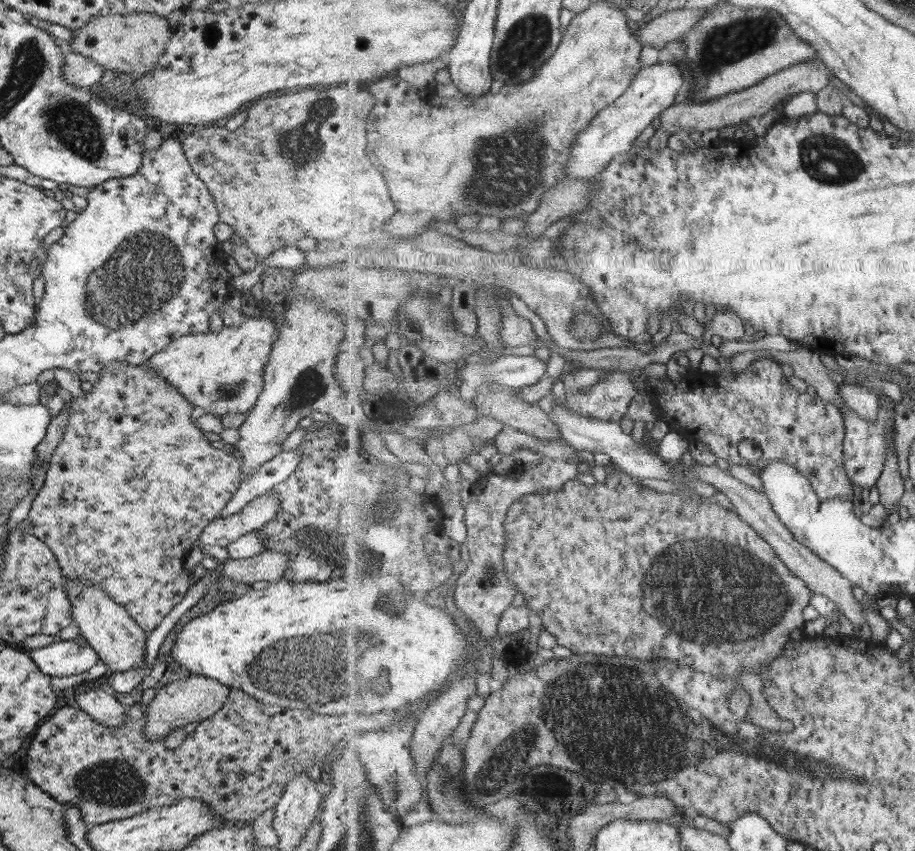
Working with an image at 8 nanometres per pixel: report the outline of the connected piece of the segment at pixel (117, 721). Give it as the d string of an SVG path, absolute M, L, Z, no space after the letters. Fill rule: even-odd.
M101 687L89 690L80 688L74 699L76 706L107 729L117 728L123 722L125 707L113 695L103 692Z

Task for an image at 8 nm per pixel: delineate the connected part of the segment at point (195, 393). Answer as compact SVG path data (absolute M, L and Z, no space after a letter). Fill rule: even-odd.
M253 315L237 327L221 327L218 332L189 334L166 344L152 354L145 365L158 374L189 404L217 417L249 411L262 389L262 374L278 328Z

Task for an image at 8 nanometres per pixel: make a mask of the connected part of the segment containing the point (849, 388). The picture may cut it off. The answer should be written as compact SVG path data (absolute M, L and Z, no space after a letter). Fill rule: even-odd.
M841 384L841 397L845 399L845 407L855 410L861 418L875 422L880 414L880 400L876 392L864 389L859 385Z

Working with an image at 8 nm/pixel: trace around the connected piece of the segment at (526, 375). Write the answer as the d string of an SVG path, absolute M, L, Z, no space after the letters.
M503 355L491 362L474 359L460 369L464 383L459 392L453 390L453 394L459 394L467 402L473 398L477 388L485 383L501 383L516 389L533 386L543 378L547 366L547 361L543 362L534 355Z

